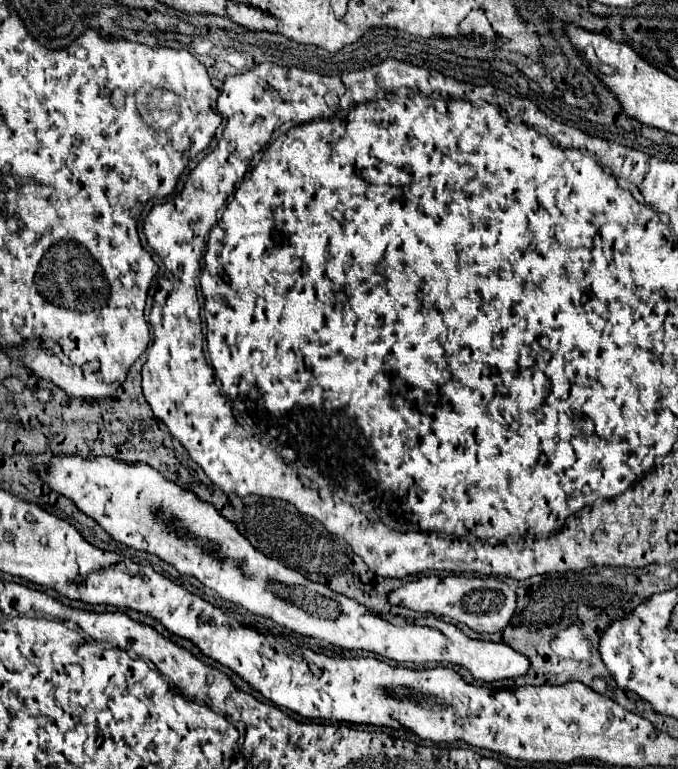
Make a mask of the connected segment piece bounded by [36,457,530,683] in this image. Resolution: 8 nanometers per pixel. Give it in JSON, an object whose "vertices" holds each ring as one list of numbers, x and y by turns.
{"vertices":[[52,457,50,467,36,467,50,489,70,497,116,541,158,555,182,575,192,575,220,597,244,609,266,615,278,625,350,651,368,651,398,663,452,663,468,669,478,681,516,679,530,669,530,659,506,643,480,641,464,635,454,623,436,617,406,619,380,615,358,601,312,583,298,571,266,557,242,537,210,503,164,479,146,463,120,463,112,457]]}

